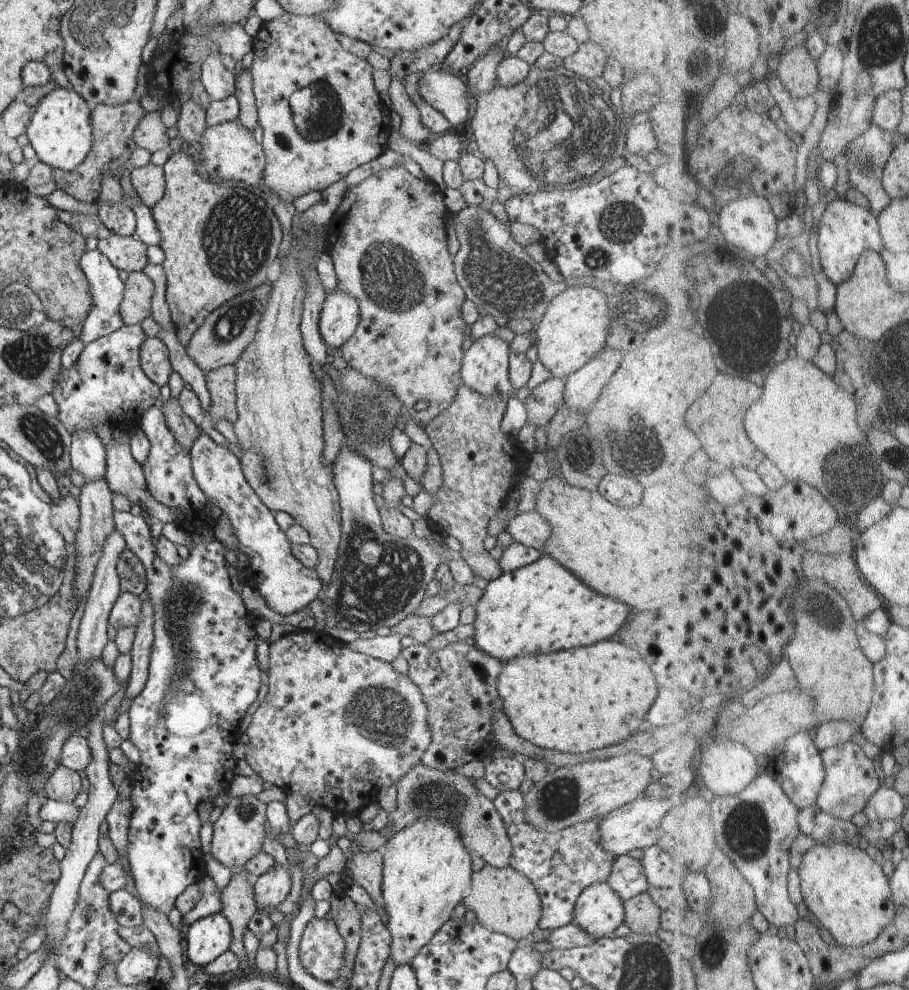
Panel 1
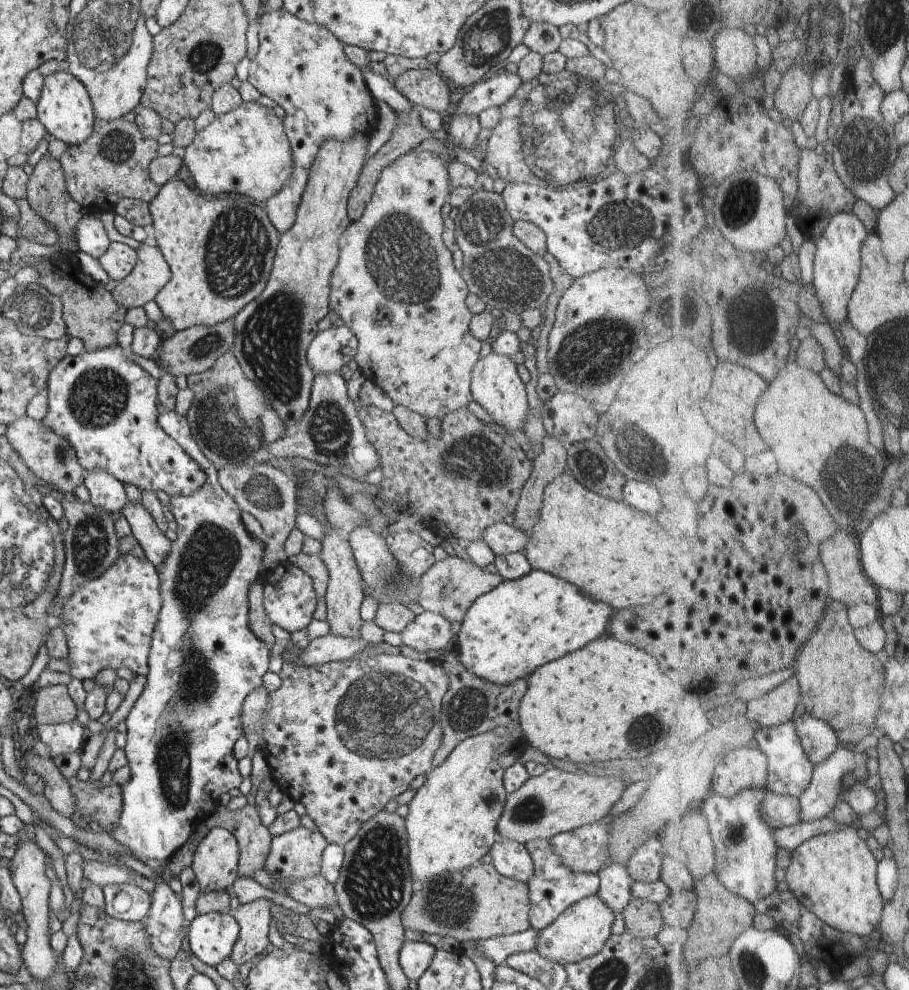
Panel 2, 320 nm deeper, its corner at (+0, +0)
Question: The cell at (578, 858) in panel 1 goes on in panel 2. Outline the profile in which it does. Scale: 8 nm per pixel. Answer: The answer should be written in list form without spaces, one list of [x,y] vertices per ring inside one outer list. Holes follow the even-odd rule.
[[[536,839],[526,843],[526,848],[532,857],[535,873],[527,882],[529,888],[530,912],[529,921],[537,931],[546,928],[554,922],[569,906],[590,895],[596,895],[599,889],[600,877],[597,873],[577,873],[566,868],[561,858],[551,849],[549,839]]]

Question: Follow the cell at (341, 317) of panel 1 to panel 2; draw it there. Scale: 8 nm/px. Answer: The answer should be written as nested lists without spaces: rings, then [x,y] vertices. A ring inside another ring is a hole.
[[[346,325],[320,331],[310,343],[307,360],[316,374],[339,373],[342,366],[355,360],[359,350],[357,336]]]

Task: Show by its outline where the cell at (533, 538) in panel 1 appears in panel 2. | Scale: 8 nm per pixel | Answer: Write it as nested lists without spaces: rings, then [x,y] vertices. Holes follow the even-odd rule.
[[[502,522],[489,526],[480,539],[490,546],[490,550],[495,555],[505,555],[518,551],[524,552],[526,541],[529,539],[528,534],[529,532],[521,531],[513,524]]]

